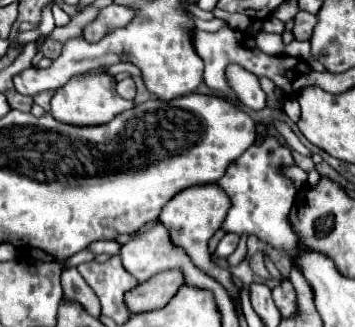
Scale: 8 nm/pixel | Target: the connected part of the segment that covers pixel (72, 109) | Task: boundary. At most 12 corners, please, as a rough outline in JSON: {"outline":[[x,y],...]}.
{"outline":[[77,75],[55,91],[59,123],[95,127],[135,103],[117,95],[113,77]]}

